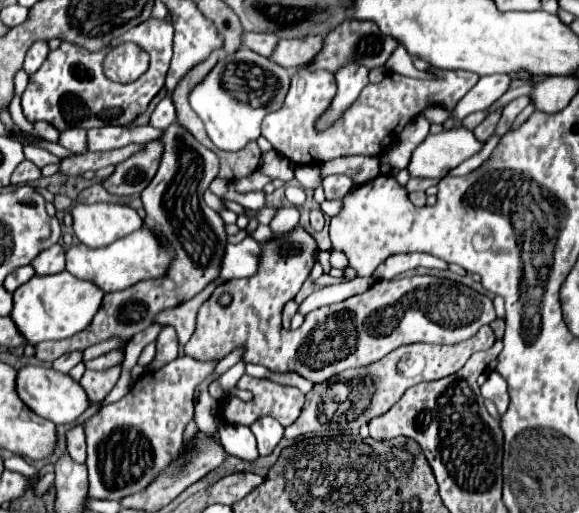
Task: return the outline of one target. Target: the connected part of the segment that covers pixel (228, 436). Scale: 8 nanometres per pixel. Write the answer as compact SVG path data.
M222 425L220 427L220 441L222 441L226 453L232 457L238 457L248 463L254 463L260 457L258 447L256 447L256 439L248 427Z

